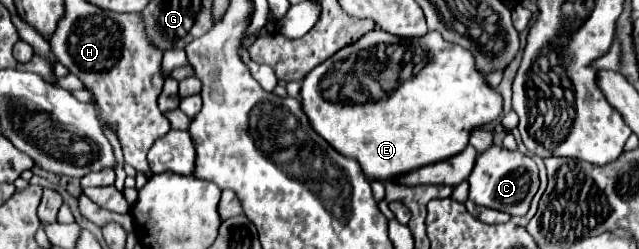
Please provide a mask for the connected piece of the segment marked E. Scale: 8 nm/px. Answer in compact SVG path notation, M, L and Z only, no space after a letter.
M375 28L305 76L301 82L301 106L311 128L339 154L357 160L367 180L387 182L459 154L467 146L473 128L479 128L501 114L503 100L475 70L473 54L447 42L439 32L427 32L425 38L397 38Z

